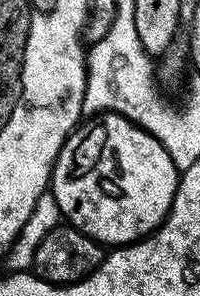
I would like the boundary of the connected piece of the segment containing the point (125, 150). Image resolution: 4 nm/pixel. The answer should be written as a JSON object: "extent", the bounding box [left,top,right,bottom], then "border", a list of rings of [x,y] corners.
{"extent":[50,114,180,248],"border":[[[97,114],[81,121],[62,144],[52,169],[50,193],[67,225],[78,228],[105,247],[115,248],[127,246],[129,242],[139,242],[164,223],[179,183],[180,174],[174,160],[170,160],[170,152],[166,152],[166,148],[162,148],[154,136],[120,114]]]}

